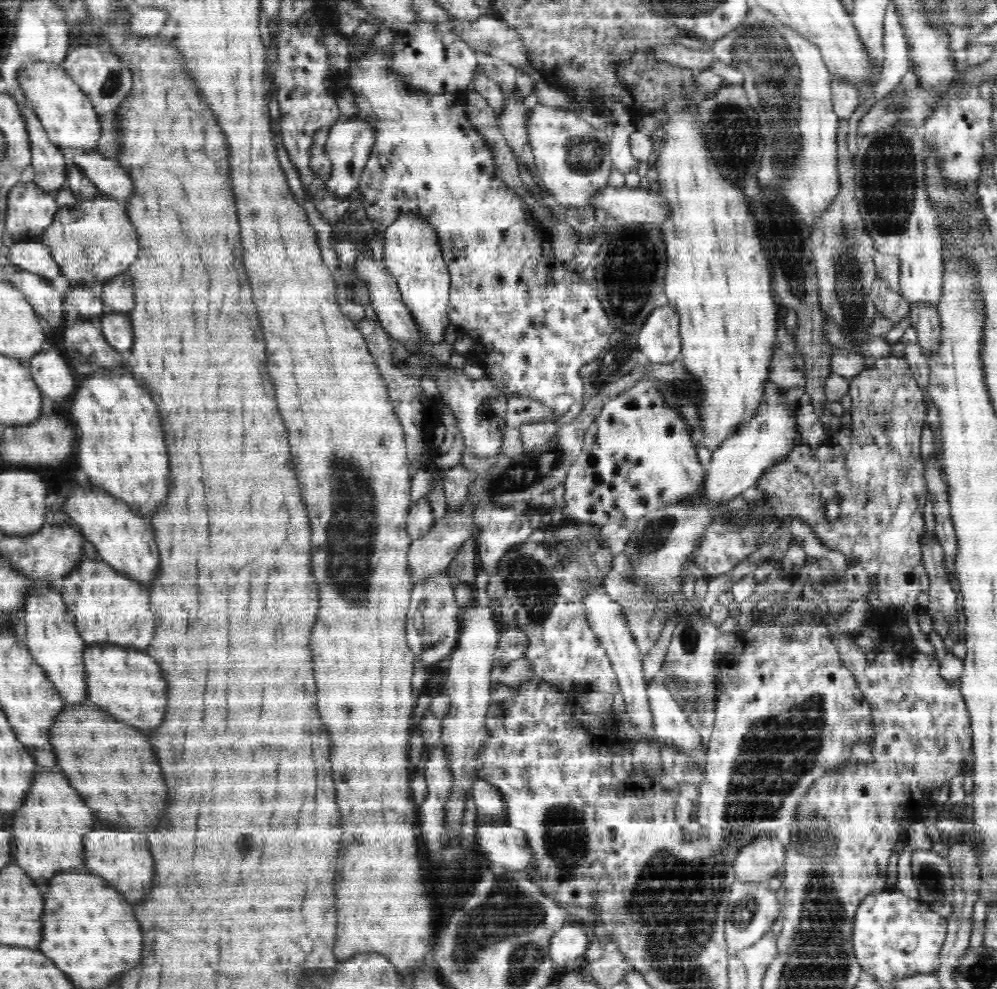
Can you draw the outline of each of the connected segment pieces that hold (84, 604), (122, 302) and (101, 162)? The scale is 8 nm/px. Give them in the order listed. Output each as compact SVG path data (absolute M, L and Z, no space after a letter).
M85 558L82 564L62 577L62 587L58 590L88 646L118 645L144 650L150 644L156 620L151 609L149 585L130 580L104 561Z
M128 271L103 284L102 301L109 311L129 314L134 306L133 283Z
M96 152L76 155L73 162L97 186L101 194L110 194L125 205L133 192L133 184L128 171L125 171L119 162Z

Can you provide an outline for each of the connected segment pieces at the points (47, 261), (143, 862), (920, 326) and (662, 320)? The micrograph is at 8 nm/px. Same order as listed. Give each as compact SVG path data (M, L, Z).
M40 239L15 241L5 251L10 261L17 267L33 272L48 282L61 274L60 267L52 258L49 248Z
M102 823L84 837L86 862L83 869L101 876L108 886L114 887L128 902L138 902L150 890L152 856L148 850L148 836L131 828L105 826Z
M924 303L910 304L912 318L912 328L918 335L918 344L922 349L922 355L928 362L931 355L939 350L942 341L941 318L938 308Z
M669 305L654 308L640 333L636 335L639 351L651 364L671 364L680 359L679 315Z

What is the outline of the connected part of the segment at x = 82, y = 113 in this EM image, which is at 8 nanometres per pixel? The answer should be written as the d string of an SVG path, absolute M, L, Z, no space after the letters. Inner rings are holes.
M48 63L30 64L24 66L19 80L32 110L54 144L61 148L91 150L98 146L98 140L102 135L101 116L92 107L91 100L63 68Z

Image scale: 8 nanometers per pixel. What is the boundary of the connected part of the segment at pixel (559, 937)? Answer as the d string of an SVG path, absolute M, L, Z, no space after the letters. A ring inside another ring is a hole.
M562 926L552 935L549 944L549 955L554 960L556 970L570 964L576 956L582 956L588 948L588 938L582 926Z

